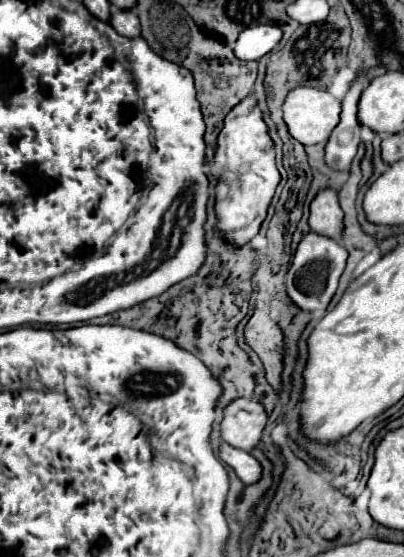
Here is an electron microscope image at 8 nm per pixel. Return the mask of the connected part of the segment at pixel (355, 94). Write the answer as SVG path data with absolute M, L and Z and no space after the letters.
M358 77L342 101L340 123L334 127L334 131L326 143L326 163L340 171L350 169L350 161L354 159L358 143L360 143L362 127L356 119L356 109L358 109L358 99L360 99L360 93L364 91L364 87L366 87L364 77Z

